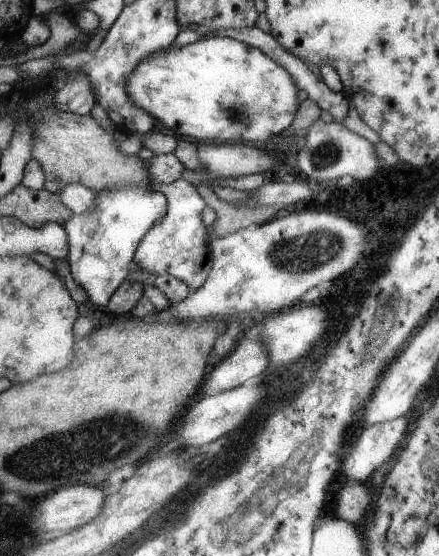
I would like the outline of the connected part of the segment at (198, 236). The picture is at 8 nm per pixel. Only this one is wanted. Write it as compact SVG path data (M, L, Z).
M184 178L169 184L151 181L148 189L166 196L168 211L145 233L136 249L133 264L140 270L150 272L152 279L162 274L170 274L184 281L193 292L205 284L209 271L213 268L213 252L209 246L212 241L212 238L209 238L211 229L202 220L202 210L206 205L204 199L198 194L196 186Z

